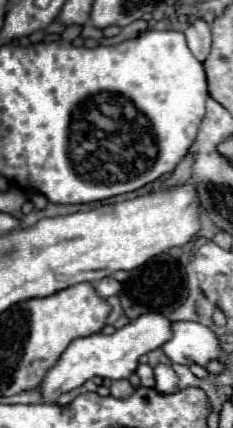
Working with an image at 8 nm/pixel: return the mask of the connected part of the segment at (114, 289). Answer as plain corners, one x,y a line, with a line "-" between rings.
107,276
99,282
95,282
93,286
99,292
99,296
103,296
103,298
109,298
109,296
115,296
117,292
121,292
121,282
117,282
113,276

